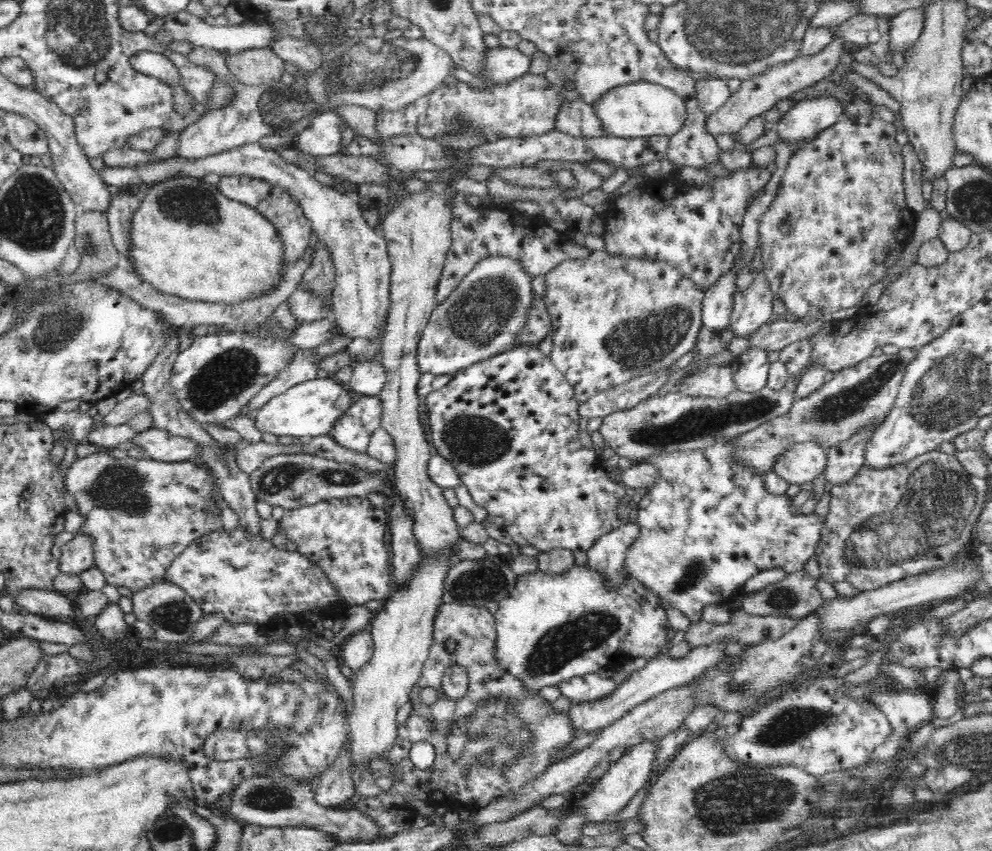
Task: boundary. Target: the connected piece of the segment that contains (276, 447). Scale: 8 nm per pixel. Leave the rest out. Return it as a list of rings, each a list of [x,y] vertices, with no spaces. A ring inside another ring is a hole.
[[[258,441],[249,443],[246,448],[242,448],[235,455],[237,465],[245,474],[253,474],[260,468],[264,461],[275,454],[294,454],[297,453],[297,448],[301,445],[298,443],[281,444],[281,443],[266,443],[265,441]]]

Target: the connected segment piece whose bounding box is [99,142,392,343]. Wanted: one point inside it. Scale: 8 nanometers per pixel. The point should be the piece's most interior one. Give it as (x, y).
(361, 299)

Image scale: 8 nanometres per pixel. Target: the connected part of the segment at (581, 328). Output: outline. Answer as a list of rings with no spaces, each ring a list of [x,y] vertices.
[[[606,251],[591,252],[585,259],[566,259],[544,275],[543,301],[552,319],[552,363],[572,386],[578,402],[670,366],[696,348],[705,291],[665,262],[611,257]]]

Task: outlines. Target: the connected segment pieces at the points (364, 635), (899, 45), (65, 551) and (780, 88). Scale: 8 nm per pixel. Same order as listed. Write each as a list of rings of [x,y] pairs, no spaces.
[[[364,630],[346,638],[342,643],[344,664],[354,672],[360,672],[373,655],[374,643],[371,632]]]
[[[922,8],[904,10],[894,15],[889,20],[889,41],[890,52],[906,52],[921,35],[923,29]]]
[[[78,530],[74,538],[61,547],[60,571],[79,575],[95,566],[94,537]]]
[[[834,38],[822,52],[814,56],[797,56],[788,62],[783,62],[741,81],[740,88],[729,96],[729,99],[715,112],[710,114],[705,122],[706,132],[710,136],[733,135],[748,124],[749,120],[765,114],[778,101],[784,104],[790,95],[806,87],[814,86],[818,81],[832,73],[838,65],[840,56],[844,54],[844,42]]]

